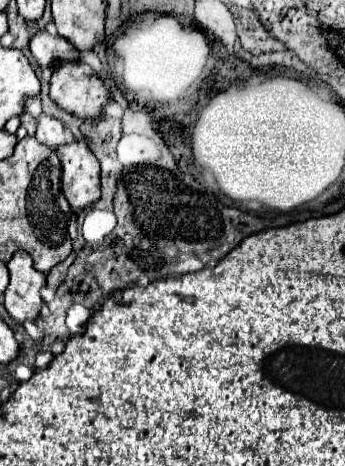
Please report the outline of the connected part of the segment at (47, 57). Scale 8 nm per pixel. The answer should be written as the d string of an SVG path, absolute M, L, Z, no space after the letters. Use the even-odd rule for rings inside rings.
M49 29L39 31L31 39L31 55L35 57L41 69L55 67L59 61L71 61L71 63L79 61L79 53L71 47L71 43L67 43L67 39Z

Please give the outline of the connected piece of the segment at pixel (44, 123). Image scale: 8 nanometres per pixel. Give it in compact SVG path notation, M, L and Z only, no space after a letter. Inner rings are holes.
M41 115L37 119L37 139L41 141L41 145L47 145L49 149L57 151L57 147L61 147L65 143L65 127L61 121L51 119L47 115Z

